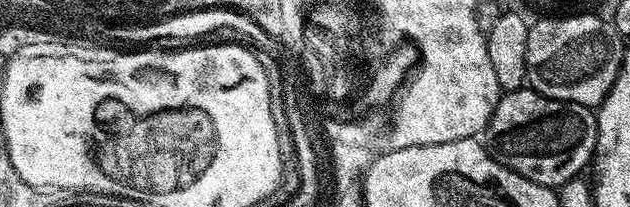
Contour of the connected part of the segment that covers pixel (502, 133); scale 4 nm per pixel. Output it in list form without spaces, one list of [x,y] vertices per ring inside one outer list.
[[[530,89],[506,92],[495,106],[485,132],[490,150],[502,162],[552,189],[576,178],[582,172],[579,170],[592,162],[598,136],[599,124],[592,108],[550,99]]]

